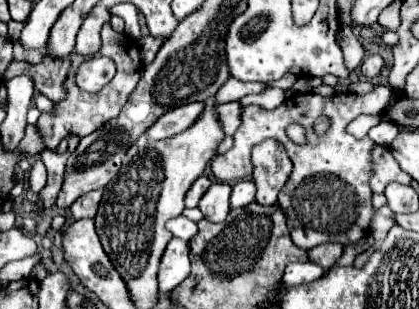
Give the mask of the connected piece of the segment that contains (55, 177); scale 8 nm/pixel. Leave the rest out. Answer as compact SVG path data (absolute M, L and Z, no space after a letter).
M70 137L68 139L68 151L64 155L56 155L54 151L42 151L40 153L40 159L44 161L46 169L48 169L48 183L46 187L42 189L42 195L44 195L44 207L52 207L56 203L56 195L62 187L62 175L64 175L64 167L66 167L66 159L70 157L70 153L76 149L78 145L78 139Z

